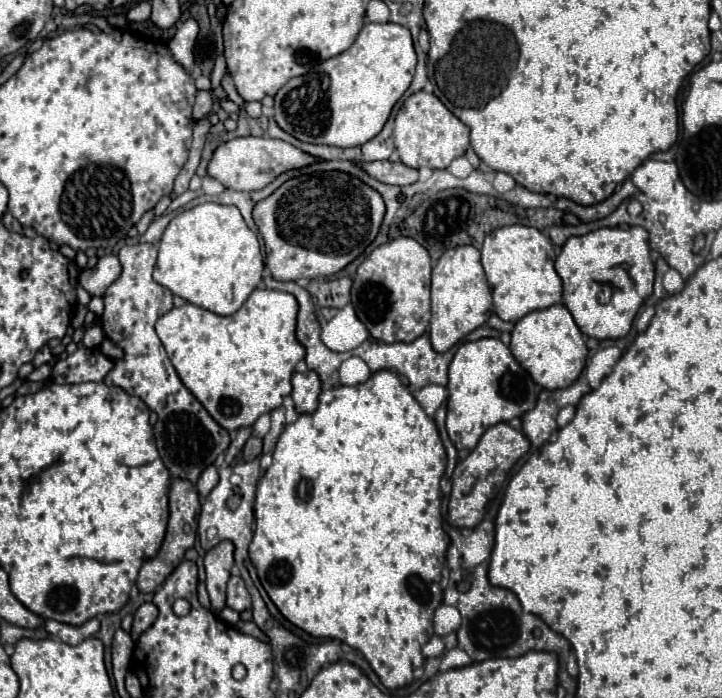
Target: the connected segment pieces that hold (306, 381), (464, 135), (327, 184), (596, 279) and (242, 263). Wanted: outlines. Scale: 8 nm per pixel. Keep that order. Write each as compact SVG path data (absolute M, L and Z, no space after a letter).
M314 371L294 373L294 377L292 377L292 399L294 399L296 411L300 415L316 411L318 395L320 395L320 379Z
M418 91L406 97L394 119L394 145L400 153L400 161L414 169L446 169L452 159L466 153L470 145L468 135L470 129L458 117L454 117L434 93L426 91Z
M344 171L292 177L252 211L264 237L266 265L276 281L330 277L342 271L376 239L384 213L382 195Z
M602 227L582 237L570 237L556 259L556 273L564 281L564 305L580 331L600 341L622 339L630 333L640 305L653 291L655 265L648 247L648 233L642 227Z
M202 203L178 213L166 227L154 269L154 281L192 305L218 315L236 313L260 285L264 261L258 237L234 205Z

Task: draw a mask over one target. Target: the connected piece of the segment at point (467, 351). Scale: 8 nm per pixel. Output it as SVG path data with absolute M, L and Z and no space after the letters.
M500 339L462 343L450 363L448 377L446 430L456 449L474 449L488 427L522 417L534 407L538 397L536 383Z

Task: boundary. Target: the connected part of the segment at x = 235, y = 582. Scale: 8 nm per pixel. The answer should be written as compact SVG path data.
M230 577L228 581L228 599L226 605L234 611L244 611L250 609L250 593L246 591L246 585L242 581L242 577Z

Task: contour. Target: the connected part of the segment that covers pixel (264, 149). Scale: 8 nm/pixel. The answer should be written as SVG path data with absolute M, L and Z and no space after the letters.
M250 135L250 137L236 137L236 139L230 139L230 141L218 145L210 163L208 163L208 175L212 179L220 181L226 189L256 191L256 189L266 187L280 173L284 173L288 169L298 169L298 167L310 165L314 161L318 161L318 159L314 159L312 155L292 147L286 141Z

